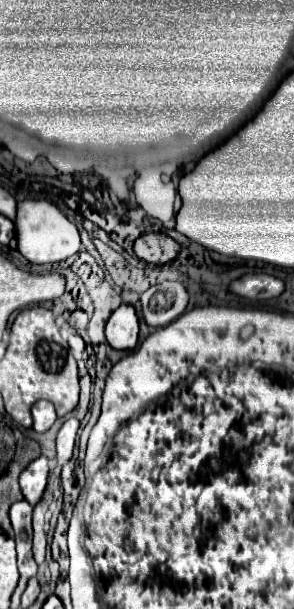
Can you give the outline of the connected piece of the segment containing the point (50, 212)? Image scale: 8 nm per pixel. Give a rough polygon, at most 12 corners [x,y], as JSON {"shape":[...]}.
{"shape":[[44,199],[18,203],[18,251],[58,263],[80,249],[74,223]]}

